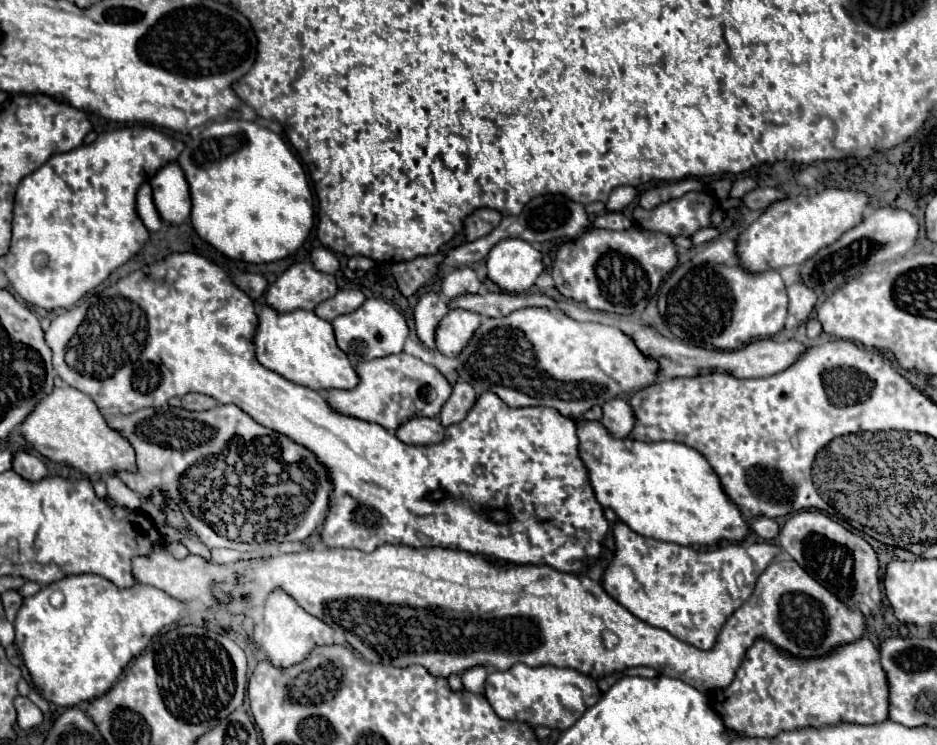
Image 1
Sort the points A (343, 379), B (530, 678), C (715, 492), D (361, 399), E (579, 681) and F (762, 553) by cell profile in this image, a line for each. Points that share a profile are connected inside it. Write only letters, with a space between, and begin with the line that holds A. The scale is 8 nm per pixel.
A
B E
C
D
F

